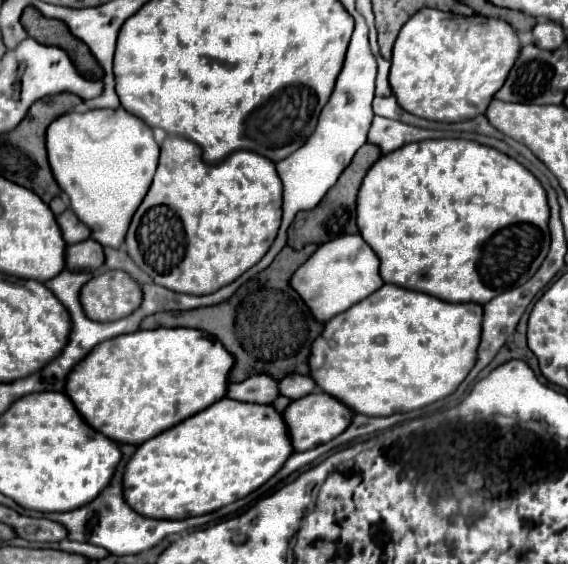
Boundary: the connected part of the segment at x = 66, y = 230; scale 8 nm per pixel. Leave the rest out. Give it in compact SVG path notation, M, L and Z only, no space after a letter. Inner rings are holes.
M72 210L62 212L60 216L56 216L56 220L58 220L58 226L60 226L64 238L90 238L88 226L84 226L76 218L76 214L72 214Z

